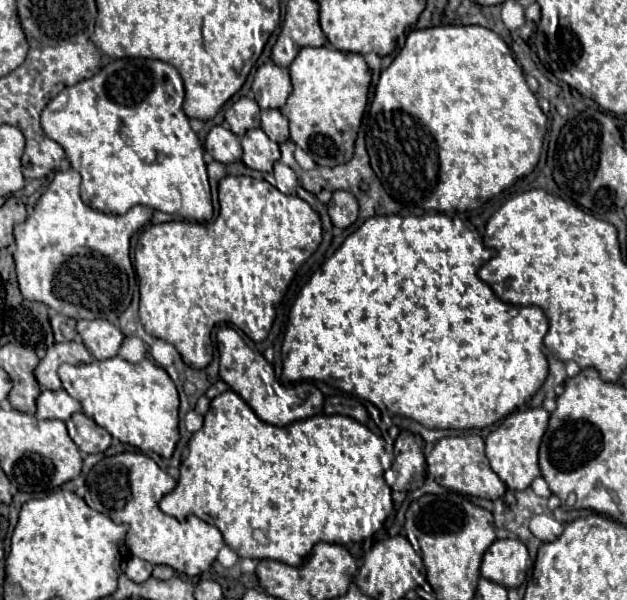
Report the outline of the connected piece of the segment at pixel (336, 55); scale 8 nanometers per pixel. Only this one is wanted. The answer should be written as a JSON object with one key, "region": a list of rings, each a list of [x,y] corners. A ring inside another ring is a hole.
{"region":[[[303,47],[289,69],[293,91],[283,111],[289,119],[291,141],[311,155],[317,165],[335,167],[347,163],[353,157],[371,83],[363,55],[343,53],[333,47]]]}

